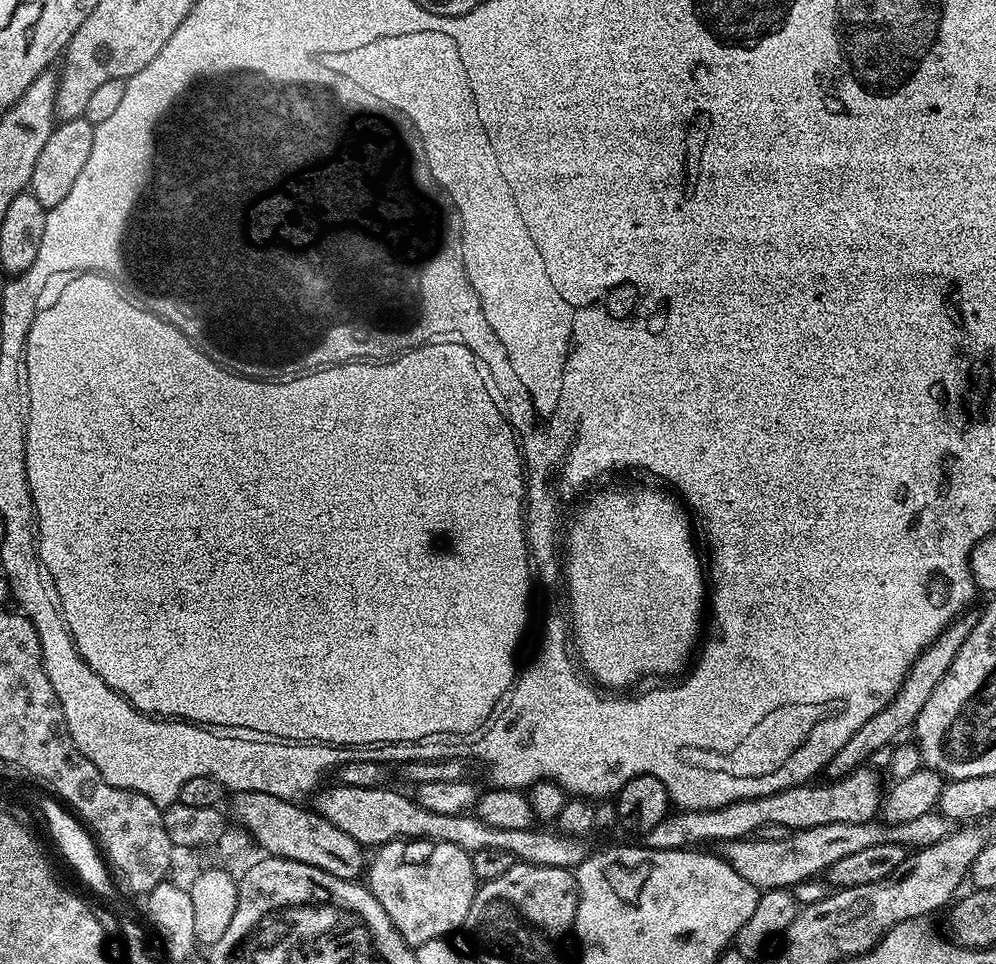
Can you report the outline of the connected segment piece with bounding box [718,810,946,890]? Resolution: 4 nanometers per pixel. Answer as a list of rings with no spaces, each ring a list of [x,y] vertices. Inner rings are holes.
[[[933,810],[922,814],[922,818],[910,818],[910,822],[887,824],[873,822],[859,824],[858,822],[830,822],[826,826],[801,828],[791,834],[784,834],[781,840],[725,840],[719,845],[719,855],[746,882],[750,882],[758,890],[770,888],[791,889],[792,884],[800,884],[811,876],[825,873],[827,869],[838,862],[838,858],[847,858],[850,854],[858,854],[858,850],[867,850],[875,844],[902,844],[909,850],[919,850],[938,842],[946,835],[946,821],[939,811]]]

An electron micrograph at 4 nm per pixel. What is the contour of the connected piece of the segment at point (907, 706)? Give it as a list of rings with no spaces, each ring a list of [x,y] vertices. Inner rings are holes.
[[[972,610],[965,611],[944,629],[944,632],[928,649],[920,654],[920,657],[912,663],[912,668],[908,671],[904,684],[895,698],[888,703],[888,707],[880,710],[878,714],[874,714],[874,718],[870,718],[870,722],[866,722],[861,729],[857,730],[850,737],[850,742],[846,742],[846,746],[842,746],[842,750],[838,750],[838,754],[834,754],[834,758],[830,758],[826,769],[829,781],[844,780],[854,770],[865,767],[871,761],[874,753],[895,745],[904,736],[903,732],[907,728],[909,731],[915,725],[918,714],[922,714],[922,706],[926,706],[930,694],[934,694],[934,686],[938,686],[938,682],[942,682],[942,678],[950,670],[950,662],[954,662],[962,642],[966,642],[977,619],[975,611],[973,613]]]

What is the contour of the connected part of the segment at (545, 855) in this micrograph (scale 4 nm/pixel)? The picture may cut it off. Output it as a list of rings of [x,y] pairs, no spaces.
[[[337,783],[334,788],[321,787],[315,793],[316,805],[314,811],[317,815],[333,823],[338,829],[345,831],[350,838],[354,839],[361,846],[367,846],[375,850],[382,844],[389,844],[392,840],[432,840],[436,844],[453,844],[469,854],[480,850],[506,850],[513,861],[522,864],[533,864],[534,866],[554,866],[555,868],[567,868],[574,870],[588,857],[590,845],[588,840],[574,835],[563,835],[559,831],[543,832],[539,826],[533,826],[526,830],[498,830],[494,826],[486,826],[479,816],[475,814],[436,814],[426,810],[422,805],[416,803],[411,795],[403,796],[395,792],[391,786],[363,788],[362,786],[348,786]]]

